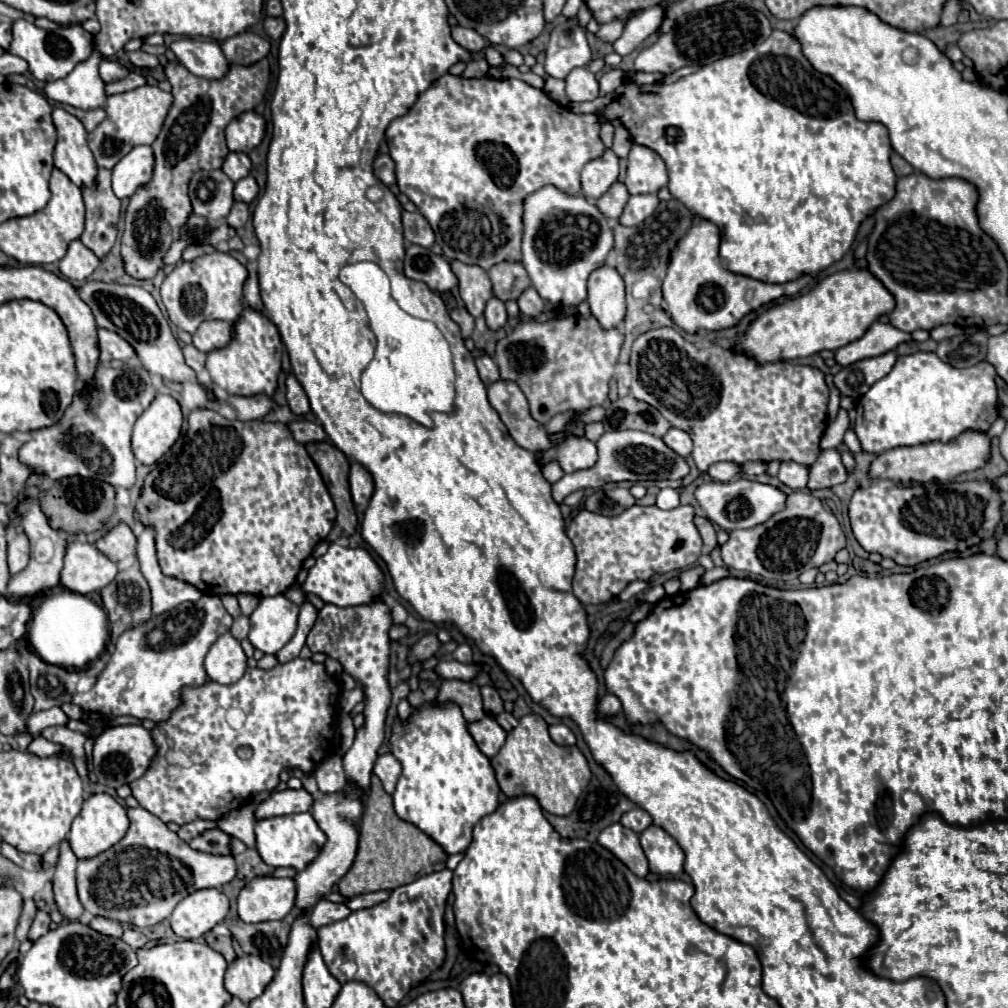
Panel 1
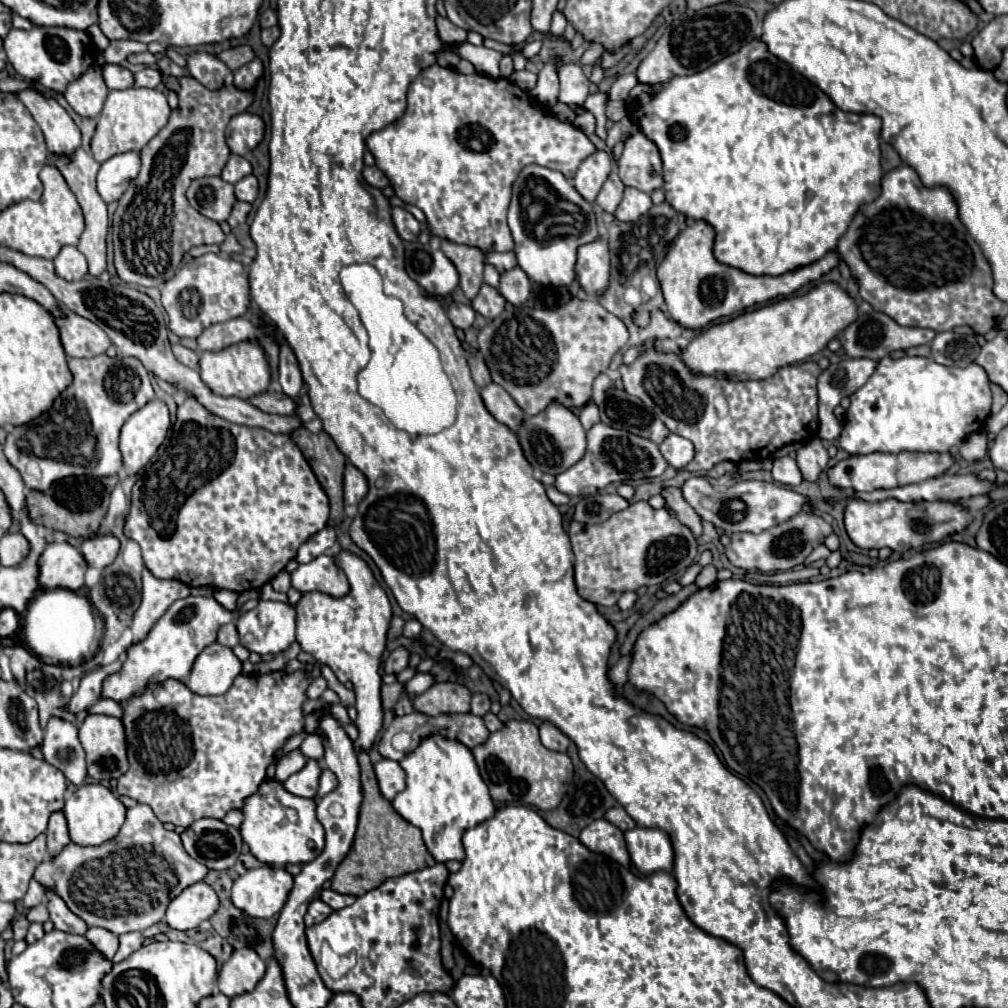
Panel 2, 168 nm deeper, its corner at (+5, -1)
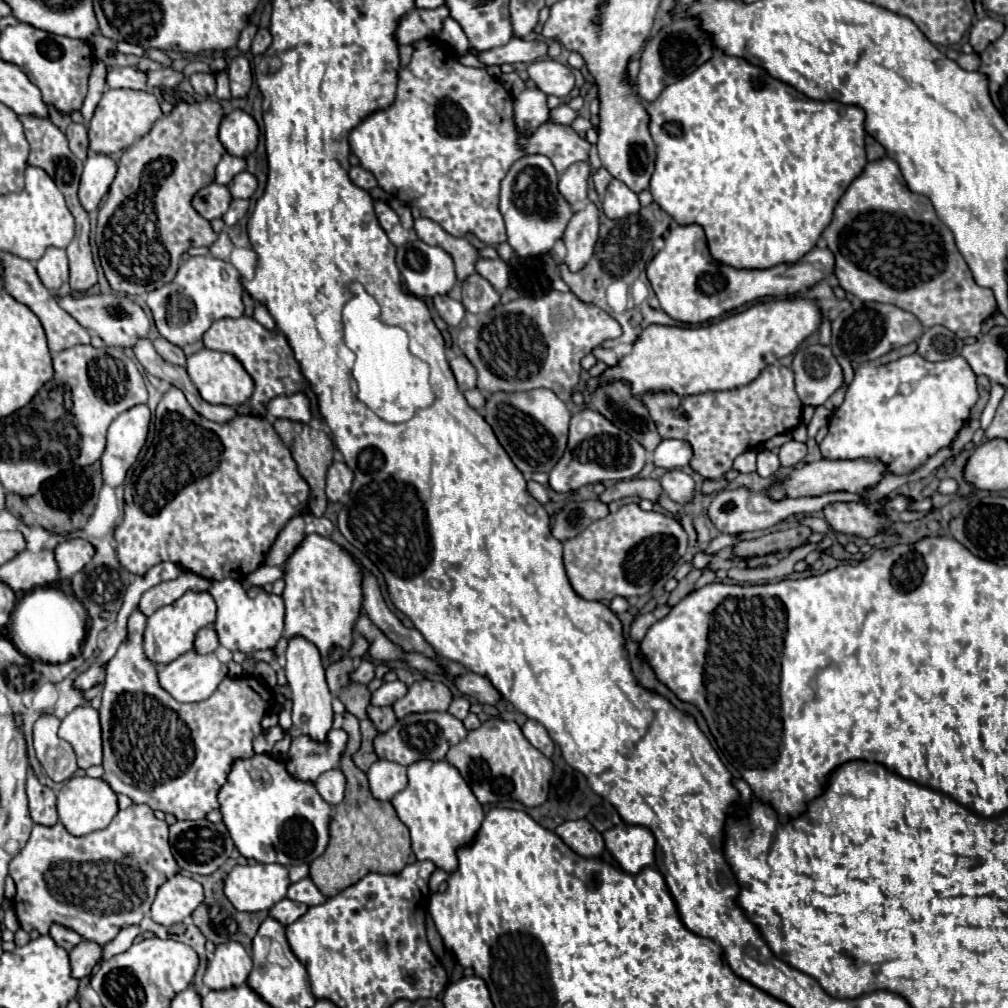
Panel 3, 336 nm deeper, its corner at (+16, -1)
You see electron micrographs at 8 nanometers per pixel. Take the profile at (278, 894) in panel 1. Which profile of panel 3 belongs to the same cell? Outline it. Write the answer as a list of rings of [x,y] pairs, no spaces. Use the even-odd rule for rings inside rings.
[[[246,864],[234,866],[224,882],[224,894],[236,910],[260,912],[270,910],[290,886],[288,870],[280,864]]]

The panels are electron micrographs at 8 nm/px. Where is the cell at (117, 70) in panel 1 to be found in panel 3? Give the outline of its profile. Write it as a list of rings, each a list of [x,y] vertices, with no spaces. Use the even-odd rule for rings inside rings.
[[[110,68],[106,74],[106,84],[110,88],[146,90],[146,76],[138,68]]]

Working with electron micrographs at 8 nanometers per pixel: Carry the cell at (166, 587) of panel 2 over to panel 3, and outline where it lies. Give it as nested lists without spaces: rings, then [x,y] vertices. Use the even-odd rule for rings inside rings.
[[[140,608],[128,618],[128,636],[120,644],[116,656],[106,666],[106,682],[102,690],[100,722],[104,740],[104,780],[116,794],[130,796],[136,804],[148,804],[152,810],[174,814],[176,820],[202,820],[208,812],[220,808],[218,792],[226,784],[228,772],[236,760],[254,756],[254,738],[264,730],[262,718],[272,706],[272,698],[266,686],[254,676],[226,676],[216,692],[192,704],[176,702],[164,688],[160,688],[154,664],[144,656],[142,634],[146,628],[146,616]]]

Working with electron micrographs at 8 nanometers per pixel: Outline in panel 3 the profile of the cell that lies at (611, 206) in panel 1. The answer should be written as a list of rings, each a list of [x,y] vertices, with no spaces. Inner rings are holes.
[[[600,168],[600,170],[594,172],[592,180],[594,180],[594,188],[596,188],[596,192],[598,192],[598,198],[602,198],[604,192],[606,192],[606,188],[608,188],[608,184],[610,184],[610,180],[612,180],[610,172],[608,172],[606,168]]]

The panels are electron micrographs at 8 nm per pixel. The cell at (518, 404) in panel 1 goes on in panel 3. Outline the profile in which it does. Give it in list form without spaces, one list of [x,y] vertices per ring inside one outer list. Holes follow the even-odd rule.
[[[472,388],[472,390],[464,392],[464,398],[466,398],[466,402],[468,402],[472,408],[484,410],[484,400],[486,400],[486,396],[484,396],[478,388]]]

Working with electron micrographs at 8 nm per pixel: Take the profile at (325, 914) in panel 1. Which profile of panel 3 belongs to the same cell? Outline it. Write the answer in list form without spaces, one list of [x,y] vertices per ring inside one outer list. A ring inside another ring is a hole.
[[[284,898],[284,900],[280,900],[278,904],[272,906],[270,916],[276,918],[278,922],[282,922],[284,926],[288,926],[288,924],[296,922],[300,916],[304,916],[304,912],[308,912],[308,906],[306,904],[296,904],[294,900]]]

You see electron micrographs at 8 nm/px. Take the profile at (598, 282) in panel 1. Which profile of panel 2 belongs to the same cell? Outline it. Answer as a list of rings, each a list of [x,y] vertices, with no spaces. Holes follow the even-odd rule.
[[[603,238],[587,242],[577,250],[575,274],[585,292],[597,298],[609,280],[609,248]]]

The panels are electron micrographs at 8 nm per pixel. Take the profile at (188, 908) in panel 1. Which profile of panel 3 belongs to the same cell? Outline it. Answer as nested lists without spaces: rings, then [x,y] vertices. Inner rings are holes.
[[[182,874],[166,880],[156,894],[152,904],[152,920],[162,926],[184,922],[204,902],[202,884]]]

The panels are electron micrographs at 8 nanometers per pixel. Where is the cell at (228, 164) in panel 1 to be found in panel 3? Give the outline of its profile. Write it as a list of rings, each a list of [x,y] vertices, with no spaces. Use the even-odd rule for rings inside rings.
[[[224,154],[222,160],[218,162],[216,166],[216,184],[228,184],[236,174],[244,172],[246,168],[246,162],[244,158],[238,158],[238,156],[232,156],[232,154]]]

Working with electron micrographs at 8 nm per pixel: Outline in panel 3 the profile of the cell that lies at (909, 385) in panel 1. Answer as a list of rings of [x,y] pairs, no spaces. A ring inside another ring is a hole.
[[[910,354],[884,366],[870,366],[864,362],[854,370],[854,380],[846,388],[844,402],[830,418],[830,432],[820,444],[822,456],[832,460],[854,460],[860,456],[878,458],[888,466],[890,474],[908,474],[924,464],[936,450],[954,440],[958,430],[966,424],[970,408],[976,400],[976,374],[962,356],[944,362],[928,362],[920,354]]]

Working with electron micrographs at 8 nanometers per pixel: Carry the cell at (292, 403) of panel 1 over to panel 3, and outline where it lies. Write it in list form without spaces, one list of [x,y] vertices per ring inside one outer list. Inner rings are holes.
[[[256,306],[256,310],[254,310],[254,318],[264,326],[264,328],[268,328],[270,332],[274,332],[274,328],[276,328],[276,322],[272,320],[272,316],[268,314],[268,310],[264,308],[264,306]]]

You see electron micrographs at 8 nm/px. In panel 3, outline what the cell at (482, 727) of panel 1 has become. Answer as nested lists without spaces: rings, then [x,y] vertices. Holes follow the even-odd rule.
[[[424,712],[424,714],[408,714],[398,720],[388,732],[382,732],[374,738],[374,752],[378,758],[388,758],[390,762],[410,766],[418,760],[442,760],[450,746],[464,740],[468,730],[462,720],[452,716],[450,712]]]

